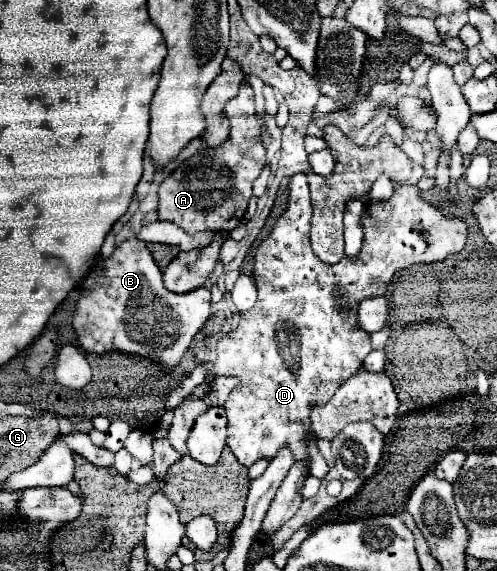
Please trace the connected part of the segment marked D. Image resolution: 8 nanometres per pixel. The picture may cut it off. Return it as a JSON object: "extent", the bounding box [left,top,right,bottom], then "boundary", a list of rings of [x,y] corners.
{"extent":[206,174,468,466],"boundary":[[[294,174],[290,178],[290,198],[288,198],[288,208],[286,212],[282,214],[282,218],[276,222],[276,226],[272,228],[270,236],[258,246],[256,250],[256,258],[254,258],[254,282],[256,282],[256,288],[258,288],[258,300],[256,300],[256,306],[250,308],[248,312],[244,312],[240,316],[240,322],[238,326],[226,334],[224,338],[218,340],[218,358],[216,362],[212,363],[212,368],[206,368],[206,373],[209,371],[215,376],[238,376],[240,378],[240,384],[230,392],[226,404],[224,404],[224,410],[226,410],[226,416],[228,416],[228,446],[232,448],[234,456],[238,456],[240,464],[244,466],[252,466],[258,458],[274,458],[276,452],[282,448],[282,446],[290,446],[292,454],[296,460],[302,460],[302,462],[308,462],[310,460],[310,454],[304,446],[304,438],[306,434],[310,432],[310,410],[314,406],[320,406],[320,404],[326,404],[326,400],[330,400],[334,396],[334,392],[338,390],[338,386],[348,380],[350,376],[354,376],[360,366],[362,366],[362,360],[366,358],[366,354],[372,350],[370,348],[370,334],[360,330],[358,328],[358,322],[356,322],[356,304],[360,304],[364,298],[370,298],[370,296],[384,296],[386,294],[386,288],[392,280],[392,276],[398,272],[398,270],[404,270],[404,268],[410,268],[410,266],[418,266],[418,264],[432,264],[432,262],[440,262],[444,260],[446,256],[460,252],[466,244],[466,232],[468,232],[468,226],[464,220],[444,212],[444,210],[438,210],[434,208],[432,204],[428,204],[426,200],[420,198],[420,190],[416,186],[396,186],[394,194],[390,196],[390,200],[382,202],[382,204],[368,204],[366,206],[366,212],[362,216],[362,226],[364,226],[364,246],[360,250],[360,256],[356,258],[342,258],[338,264],[326,264],[322,262],[310,248],[310,214],[312,214],[312,208],[310,208],[310,194],[308,194],[308,180],[304,174]]]}

